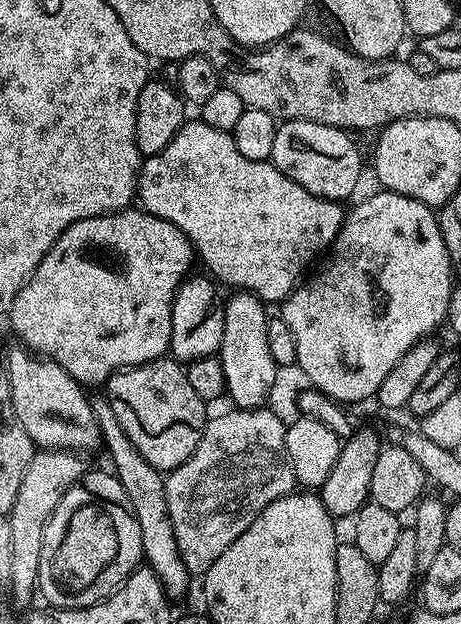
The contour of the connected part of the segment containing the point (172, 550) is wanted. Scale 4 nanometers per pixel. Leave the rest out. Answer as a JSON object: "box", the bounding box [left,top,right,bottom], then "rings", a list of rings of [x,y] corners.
{"box":[90,394,190,600],"rings":[[[93,394],[90,402],[94,417],[98,421],[103,448],[108,449],[108,459],[113,467],[111,470],[122,489],[126,489],[126,497],[130,497],[132,511],[136,514],[138,529],[142,529],[142,545],[147,566],[154,569],[158,581],[164,586],[165,595],[173,600],[180,599],[188,591],[190,572],[182,561],[178,537],[174,537],[174,525],[170,525],[170,505],[166,505],[164,488],[165,476],[154,465],[150,465],[150,461],[146,461],[146,457],[138,453],[138,449],[134,449],[134,441],[126,437],[126,429],[122,429],[122,425],[118,425],[118,417],[114,417],[114,409],[107,394]]]}

